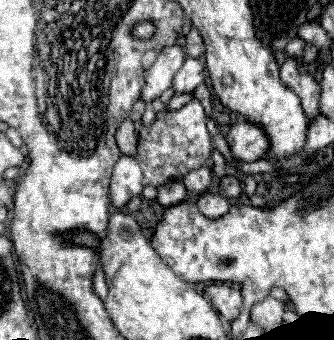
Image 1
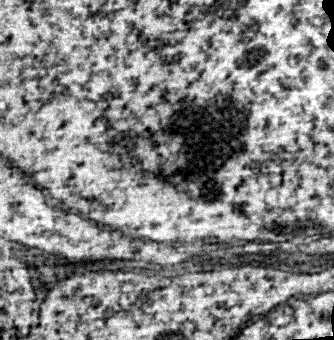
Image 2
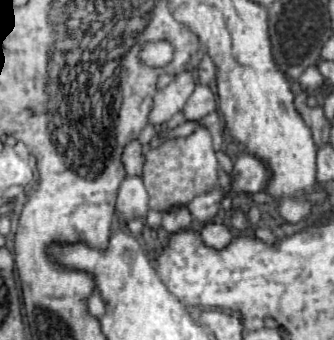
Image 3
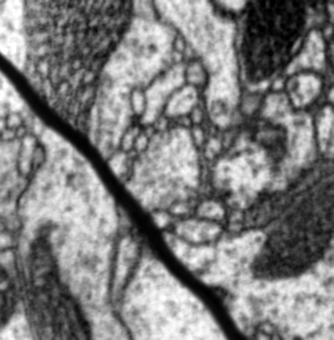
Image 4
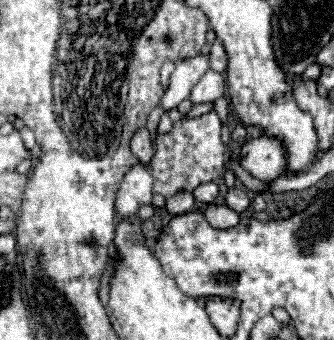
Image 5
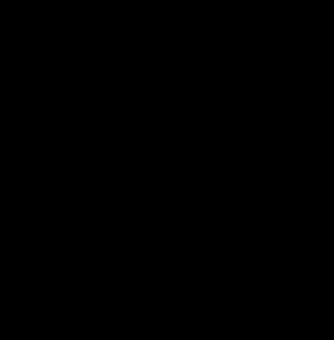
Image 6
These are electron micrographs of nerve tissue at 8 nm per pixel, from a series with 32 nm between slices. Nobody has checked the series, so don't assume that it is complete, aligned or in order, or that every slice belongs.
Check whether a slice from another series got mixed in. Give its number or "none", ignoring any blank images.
2

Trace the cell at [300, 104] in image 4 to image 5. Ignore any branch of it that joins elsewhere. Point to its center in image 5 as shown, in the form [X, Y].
[330, 80]

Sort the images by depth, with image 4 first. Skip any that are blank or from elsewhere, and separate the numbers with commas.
4, 5, 1, 3

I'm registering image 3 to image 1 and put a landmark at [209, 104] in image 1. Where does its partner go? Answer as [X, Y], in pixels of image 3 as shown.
[219, 132]

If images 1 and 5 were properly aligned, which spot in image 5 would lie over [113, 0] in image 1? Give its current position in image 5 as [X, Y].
[138, 6]

